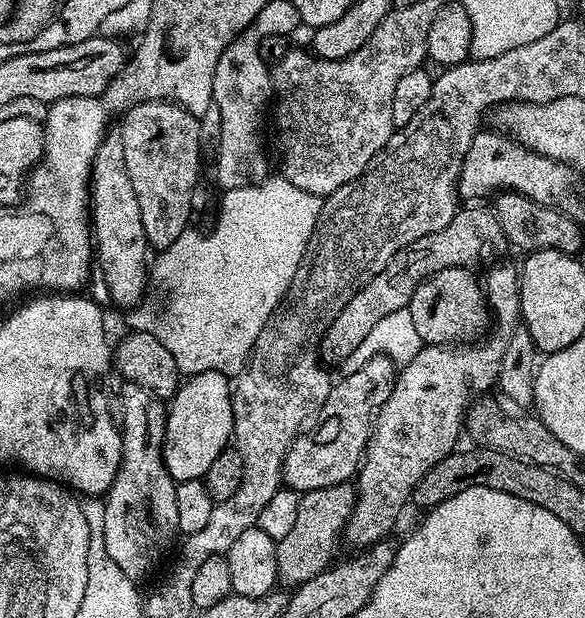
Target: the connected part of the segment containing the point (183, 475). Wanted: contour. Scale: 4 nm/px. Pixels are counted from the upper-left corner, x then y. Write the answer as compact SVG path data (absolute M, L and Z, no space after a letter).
M208 369L204 373L199 375L189 376L179 386L178 392L175 393L173 399L169 400L168 410L166 412L166 438L163 441L162 447L162 457L163 461L166 463L167 471L171 477L178 483L183 483L184 481L192 481L193 479L202 479L208 473L208 465L212 465L212 461L216 461L216 457L220 457L222 451L227 450L228 444L231 442L234 433L234 401L232 398L232 383L227 376L223 375L221 370L218 369Z

